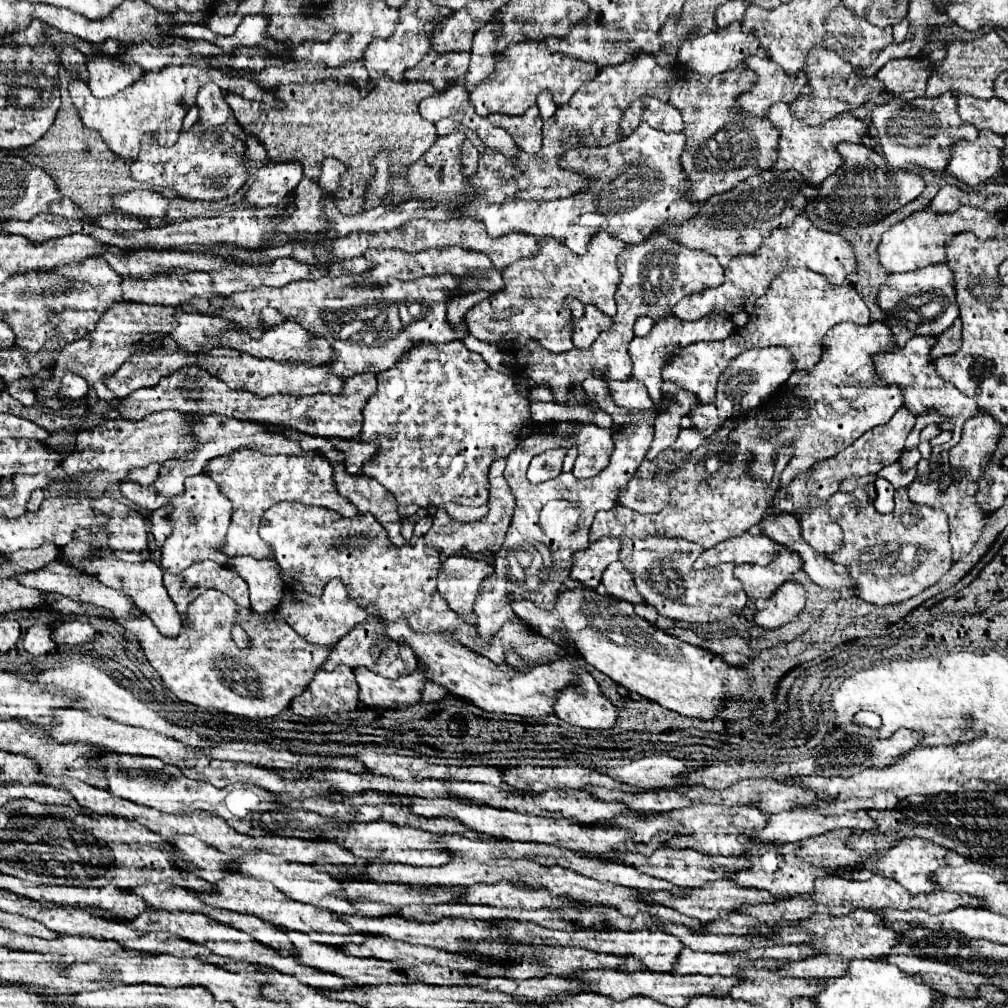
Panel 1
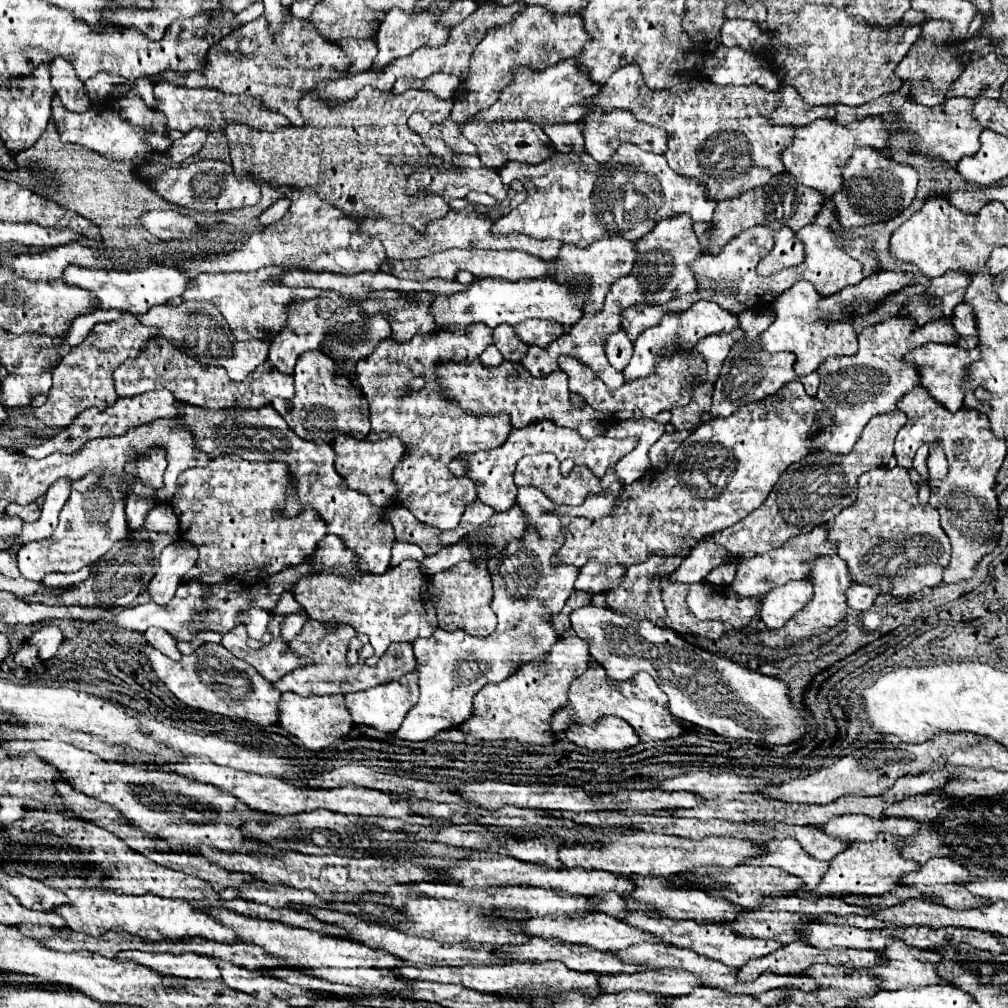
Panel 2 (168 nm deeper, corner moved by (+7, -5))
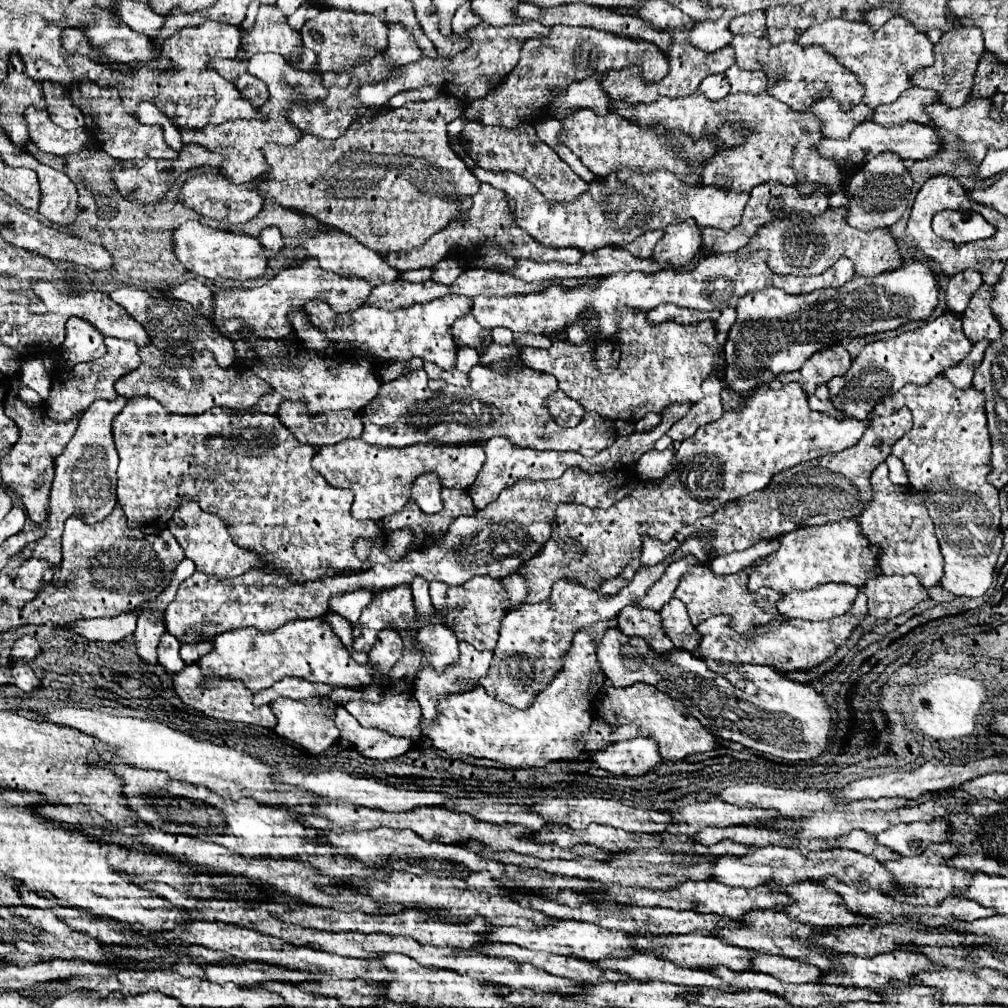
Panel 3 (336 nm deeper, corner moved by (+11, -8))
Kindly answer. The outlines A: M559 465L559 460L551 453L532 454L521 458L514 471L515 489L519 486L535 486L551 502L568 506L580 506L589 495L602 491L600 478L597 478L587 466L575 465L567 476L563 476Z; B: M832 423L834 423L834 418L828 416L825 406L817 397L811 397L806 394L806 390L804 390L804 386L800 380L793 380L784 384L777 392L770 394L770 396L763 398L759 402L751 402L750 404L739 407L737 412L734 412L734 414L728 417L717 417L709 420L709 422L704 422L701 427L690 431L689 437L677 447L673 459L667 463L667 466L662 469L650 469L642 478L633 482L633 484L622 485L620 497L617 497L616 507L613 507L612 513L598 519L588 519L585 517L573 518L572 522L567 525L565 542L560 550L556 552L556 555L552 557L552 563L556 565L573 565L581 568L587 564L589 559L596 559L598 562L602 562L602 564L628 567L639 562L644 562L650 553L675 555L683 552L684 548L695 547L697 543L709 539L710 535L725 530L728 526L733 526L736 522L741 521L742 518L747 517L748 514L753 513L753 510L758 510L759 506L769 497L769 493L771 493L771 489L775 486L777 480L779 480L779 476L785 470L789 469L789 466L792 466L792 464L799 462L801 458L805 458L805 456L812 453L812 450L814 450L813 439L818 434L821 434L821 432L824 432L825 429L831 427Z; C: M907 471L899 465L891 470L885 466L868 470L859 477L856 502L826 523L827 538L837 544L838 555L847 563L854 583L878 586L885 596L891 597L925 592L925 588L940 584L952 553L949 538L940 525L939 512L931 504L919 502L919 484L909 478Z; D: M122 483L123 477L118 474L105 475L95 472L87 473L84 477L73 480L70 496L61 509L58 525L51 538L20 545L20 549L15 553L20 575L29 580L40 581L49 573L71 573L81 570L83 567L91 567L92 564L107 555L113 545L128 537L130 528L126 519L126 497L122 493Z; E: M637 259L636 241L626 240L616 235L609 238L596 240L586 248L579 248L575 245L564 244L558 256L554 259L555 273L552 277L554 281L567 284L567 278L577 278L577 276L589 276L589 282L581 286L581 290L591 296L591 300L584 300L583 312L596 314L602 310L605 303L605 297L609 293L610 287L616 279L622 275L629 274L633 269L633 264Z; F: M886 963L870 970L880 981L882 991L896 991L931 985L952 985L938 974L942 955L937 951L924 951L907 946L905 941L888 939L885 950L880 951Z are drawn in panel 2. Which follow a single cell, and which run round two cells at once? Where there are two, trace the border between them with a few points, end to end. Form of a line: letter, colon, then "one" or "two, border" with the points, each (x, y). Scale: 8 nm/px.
A: one
B: one
C: one
D: one
E: one
F: one

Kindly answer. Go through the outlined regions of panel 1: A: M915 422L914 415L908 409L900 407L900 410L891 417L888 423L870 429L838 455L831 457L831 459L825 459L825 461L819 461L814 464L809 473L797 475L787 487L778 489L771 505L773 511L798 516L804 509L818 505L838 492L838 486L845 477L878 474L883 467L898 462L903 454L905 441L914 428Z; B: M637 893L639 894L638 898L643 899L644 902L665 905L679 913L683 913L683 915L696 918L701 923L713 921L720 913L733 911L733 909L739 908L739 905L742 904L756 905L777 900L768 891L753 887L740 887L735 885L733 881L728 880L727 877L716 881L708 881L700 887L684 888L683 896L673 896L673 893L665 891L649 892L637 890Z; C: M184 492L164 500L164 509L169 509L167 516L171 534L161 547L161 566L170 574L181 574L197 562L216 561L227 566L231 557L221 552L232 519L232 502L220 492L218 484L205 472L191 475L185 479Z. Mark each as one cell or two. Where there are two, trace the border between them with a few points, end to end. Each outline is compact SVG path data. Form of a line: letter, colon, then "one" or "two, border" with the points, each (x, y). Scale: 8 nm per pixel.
A: one
B: one
C: one

